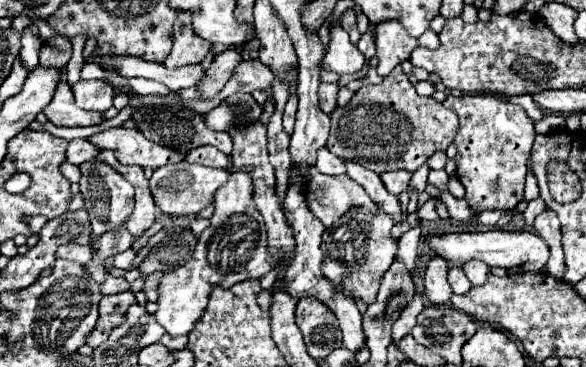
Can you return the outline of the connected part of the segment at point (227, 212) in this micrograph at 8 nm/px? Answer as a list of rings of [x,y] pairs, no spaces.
[[[231,173],[227,185],[217,191],[211,225],[197,237],[191,259],[175,271],[161,277],[155,319],[171,337],[187,335],[203,315],[207,297],[215,285],[231,287],[239,281],[259,279],[269,273],[277,261],[269,253],[267,229],[261,213],[253,205],[253,179],[245,173]]]

